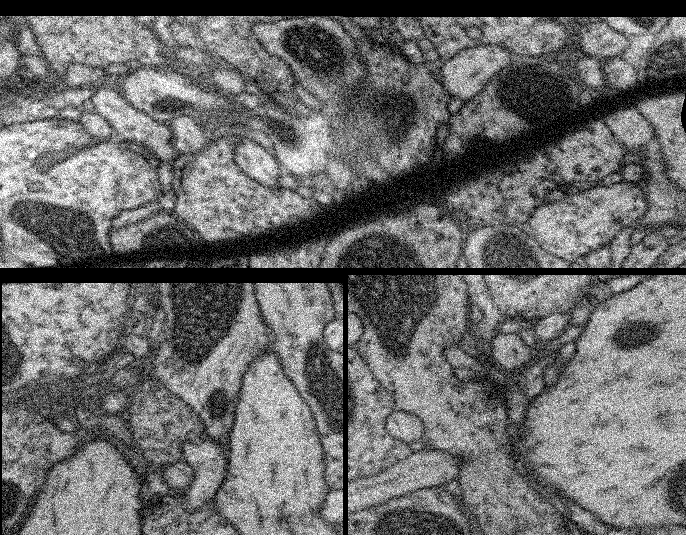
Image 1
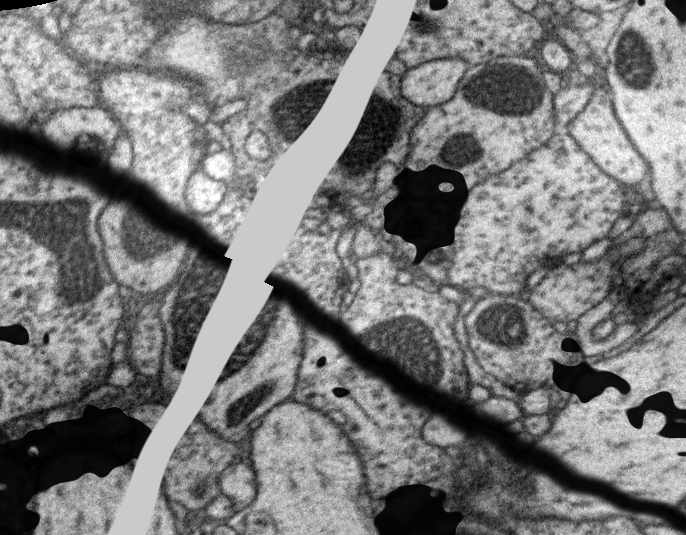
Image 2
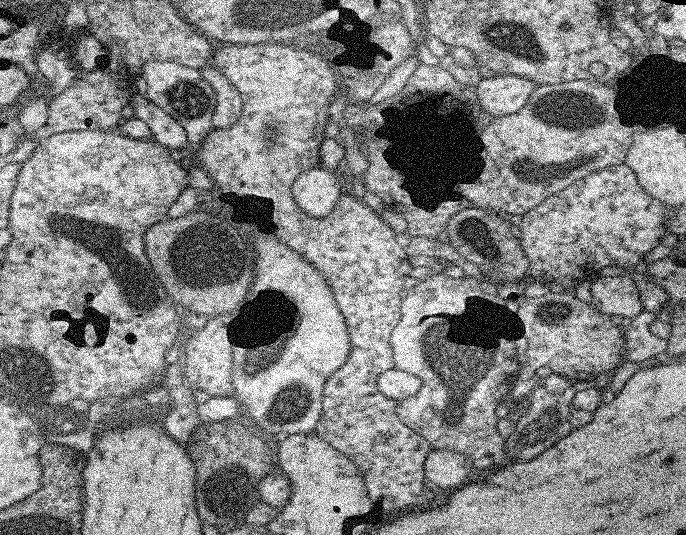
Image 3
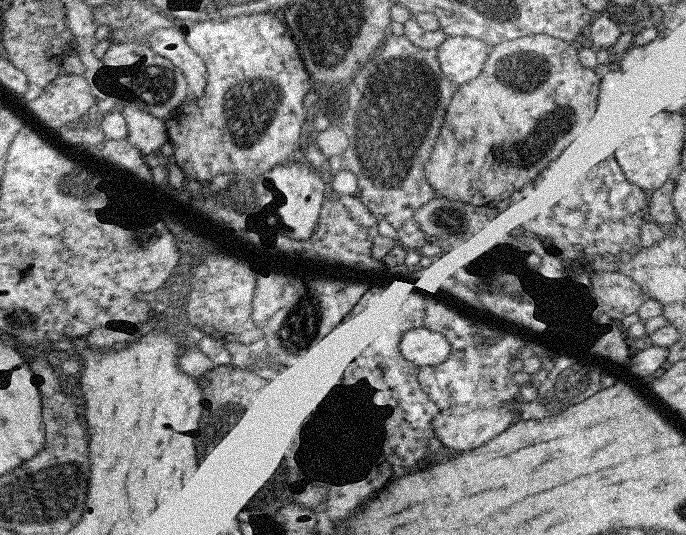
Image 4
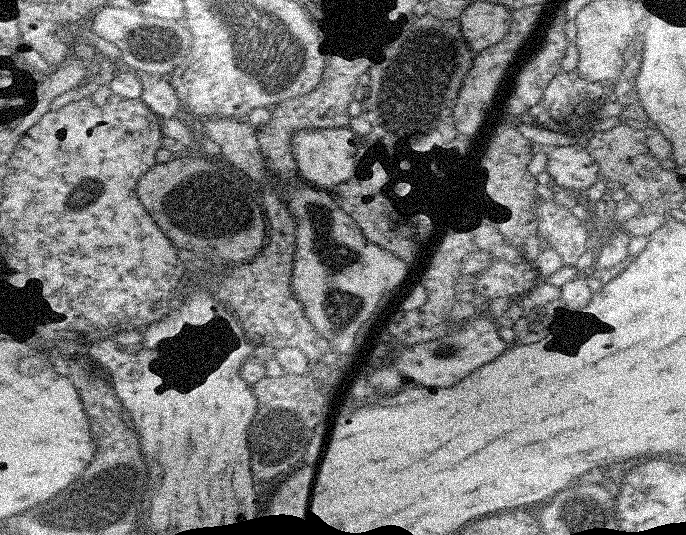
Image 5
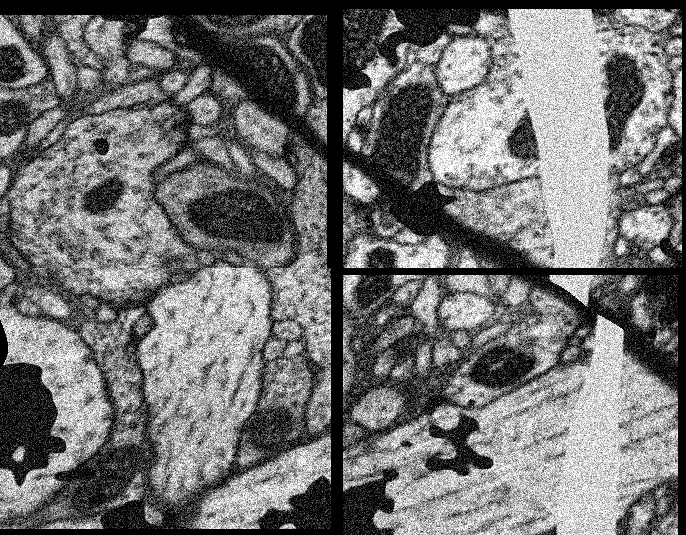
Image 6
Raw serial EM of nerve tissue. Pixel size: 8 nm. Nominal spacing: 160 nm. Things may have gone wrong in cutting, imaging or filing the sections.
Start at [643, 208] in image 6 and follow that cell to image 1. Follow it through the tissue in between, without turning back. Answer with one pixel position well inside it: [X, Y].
[583, 222]

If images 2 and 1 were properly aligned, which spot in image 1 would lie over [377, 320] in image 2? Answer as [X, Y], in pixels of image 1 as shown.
[375, 232]

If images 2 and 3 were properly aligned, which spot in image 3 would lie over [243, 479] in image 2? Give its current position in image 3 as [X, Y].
[264, 494]

